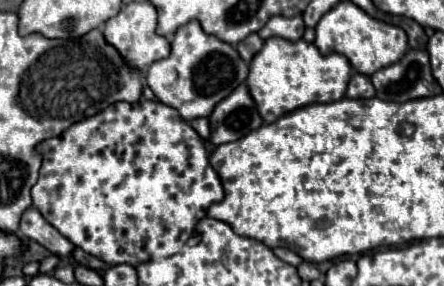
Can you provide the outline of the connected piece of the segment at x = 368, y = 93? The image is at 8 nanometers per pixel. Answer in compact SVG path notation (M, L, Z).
M355 73L351 77L351 81L349 81L347 97L349 99L369 99L369 97L375 97L375 87L371 85L371 79L367 75Z

